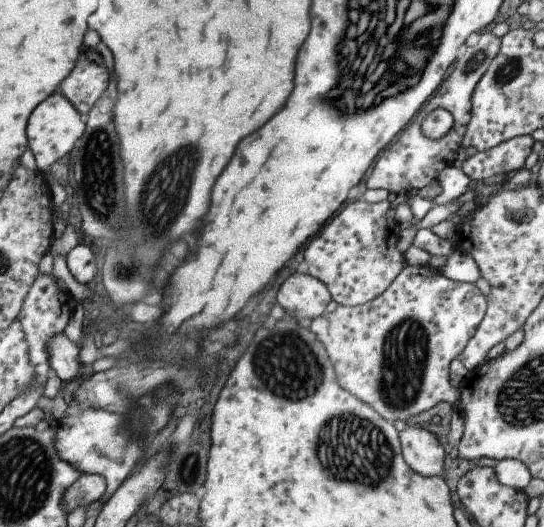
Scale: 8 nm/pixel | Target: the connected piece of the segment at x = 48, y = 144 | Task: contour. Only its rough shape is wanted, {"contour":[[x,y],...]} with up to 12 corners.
{"contour":[[58,91],[25,127],[35,170],[72,154],[84,123]]}

